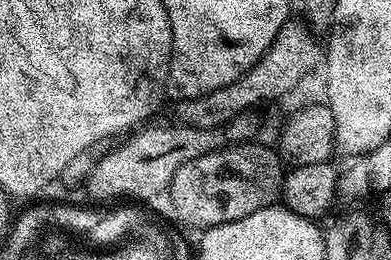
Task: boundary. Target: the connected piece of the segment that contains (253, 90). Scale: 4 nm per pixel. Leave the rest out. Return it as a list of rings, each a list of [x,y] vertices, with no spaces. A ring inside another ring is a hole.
[[[289,19],[285,25],[280,28],[276,41],[262,55],[262,59],[252,69],[248,69],[234,83],[230,83],[226,87],[222,87],[218,91],[208,93],[205,97],[194,97],[183,102],[184,105],[180,109],[179,119],[185,126],[194,128],[214,128],[216,126],[225,126],[233,117],[237,117],[239,113],[246,113],[255,110],[255,105],[260,105],[263,101],[272,101],[275,97],[284,97],[307,73],[312,73],[316,69],[316,64],[322,61],[322,45],[318,42],[317,34],[308,27],[303,20]]]

